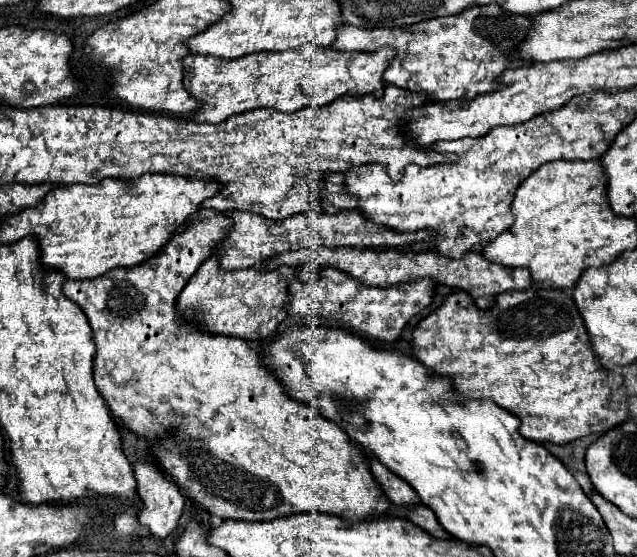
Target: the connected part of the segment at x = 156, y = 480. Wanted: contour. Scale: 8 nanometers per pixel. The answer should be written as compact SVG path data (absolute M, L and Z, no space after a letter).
M138 460L132 464L132 470L138 482L138 496L144 502L144 508L138 516L138 520L142 520L140 524L148 526L156 538L170 536L184 512L186 498L178 486L154 466Z

